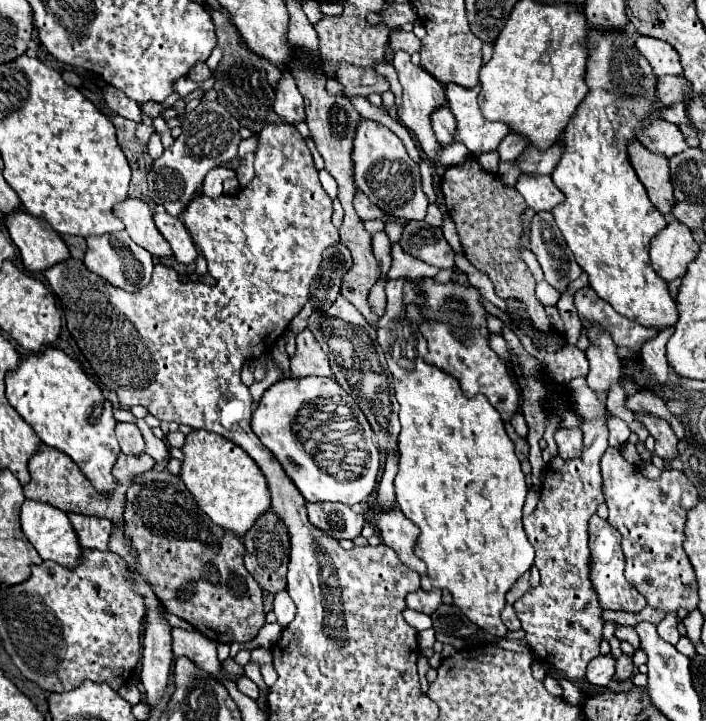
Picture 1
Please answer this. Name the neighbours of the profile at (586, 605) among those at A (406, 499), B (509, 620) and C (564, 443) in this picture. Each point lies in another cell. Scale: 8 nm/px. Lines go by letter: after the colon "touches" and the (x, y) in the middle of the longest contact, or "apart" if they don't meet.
A: touches (528, 538)
B: touches (517, 615)
C: touches (581, 451)

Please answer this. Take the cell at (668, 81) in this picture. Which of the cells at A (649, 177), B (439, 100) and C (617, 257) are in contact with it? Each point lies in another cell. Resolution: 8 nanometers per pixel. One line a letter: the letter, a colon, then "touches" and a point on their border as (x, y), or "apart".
A: apart
B: apart
C: touches (655, 93)

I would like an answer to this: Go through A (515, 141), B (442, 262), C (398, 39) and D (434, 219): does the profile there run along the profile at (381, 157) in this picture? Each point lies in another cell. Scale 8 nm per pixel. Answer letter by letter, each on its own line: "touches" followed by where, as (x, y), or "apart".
A: apart
B: touches (414, 220)
C: apart
D: touches (426, 211)

